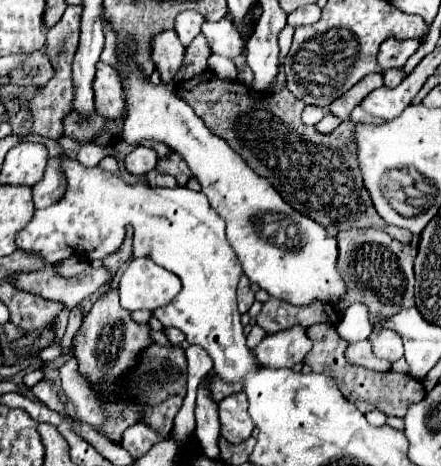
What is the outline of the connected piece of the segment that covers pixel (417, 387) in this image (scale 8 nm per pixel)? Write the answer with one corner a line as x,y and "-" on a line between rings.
311,325
307,329
307,337
313,339
313,349
309,351
309,355
305,357
305,363
311,365
313,373
325,373
331,375
339,387
339,391
343,393
343,397
353,403
361,413
369,413
373,409
379,409
385,415
391,417
405,417
407,409
411,403
417,403
425,397
425,389
421,385
419,379
413,379
411,375
405,373
395,373
395,371
387,371
387,373
377,373
359,365
353,365
345,359
345,349
347,349
347,341
339,337
337,329
333,325

